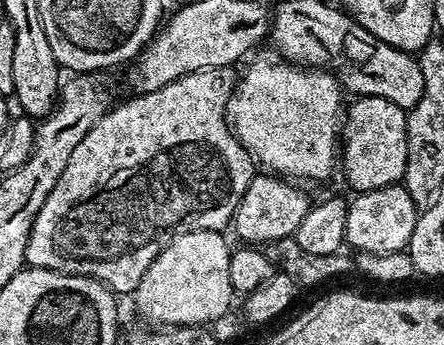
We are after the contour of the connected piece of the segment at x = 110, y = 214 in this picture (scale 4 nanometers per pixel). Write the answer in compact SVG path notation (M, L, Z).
M229 66L220 68L208 68L200 72L192 72L172 80L172 84L164 84L164 88L156 88L156 92L147 94L134 94L127 102L115 105L106 111L97 124L72 148L72 156L68 156L68 168L60 172L60 180L48 192L40 212L36 212L36 220L30 229L28 236L28 248L26 249L26 266L36 268L48 268L56 272L64 272L68 276L79 274L80 277L95 278L105 289L115 295L133 295L134 290L140 284L144 272L160 256L164 244L171 241L173 234L194 234L197 230L222 230L231 225L234 220L234 213L248 188L248 184L256 173L256 163L250 153L238 143L238 138L228 125L228 113L226 114L226 101L231 101L236 85L235 71Z

